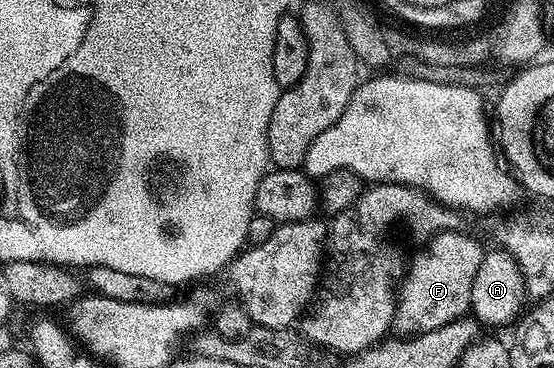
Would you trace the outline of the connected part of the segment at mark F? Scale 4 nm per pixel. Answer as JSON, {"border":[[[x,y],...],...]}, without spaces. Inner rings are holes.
{"border":[[[440,233],[428,245],[425,253],[411,258],[403,276],[396,302],[394,329],[397,334],[411,335],[434,331],[434,327],[446,327],[471,310],[470,291],[474,287],[474,275],[482,263],[485,246],[480,246],[464,233]]]}

